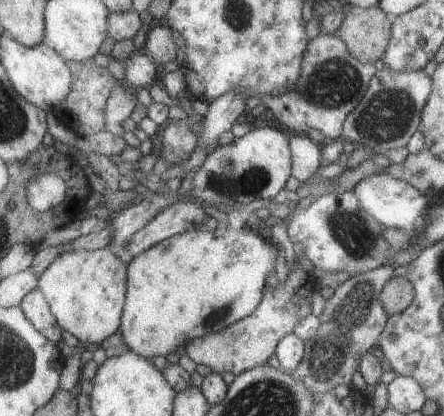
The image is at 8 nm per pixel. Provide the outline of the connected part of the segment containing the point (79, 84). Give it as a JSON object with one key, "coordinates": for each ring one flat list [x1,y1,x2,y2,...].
{"coordinates":[[93,58,78,62,69,60,66,62,66,66,72,75,70,92,60,104,53,106,51,113,67,129,72,130,75,135,81,138,93,135,105,129,104,107,111,88,119,81,111,76,106,67,96,65,93,62]]}

